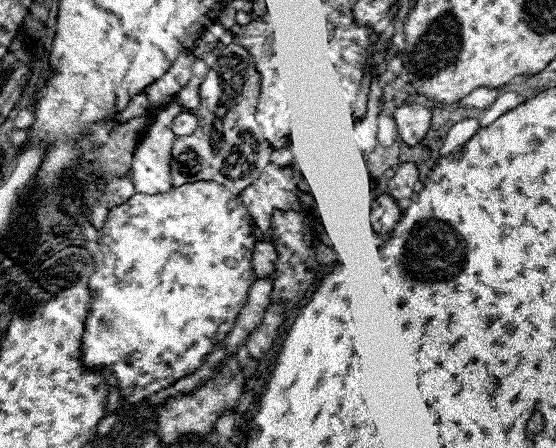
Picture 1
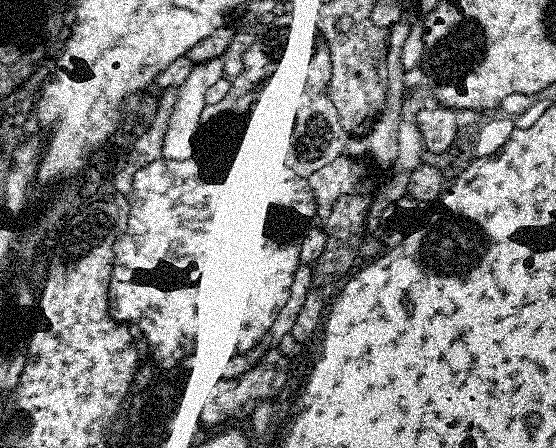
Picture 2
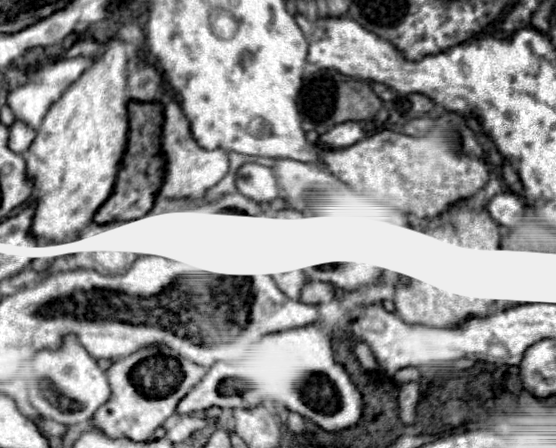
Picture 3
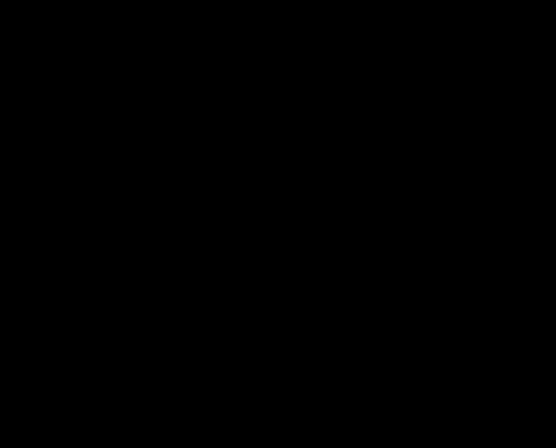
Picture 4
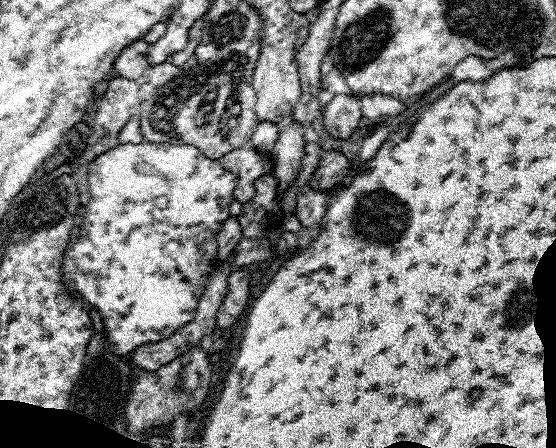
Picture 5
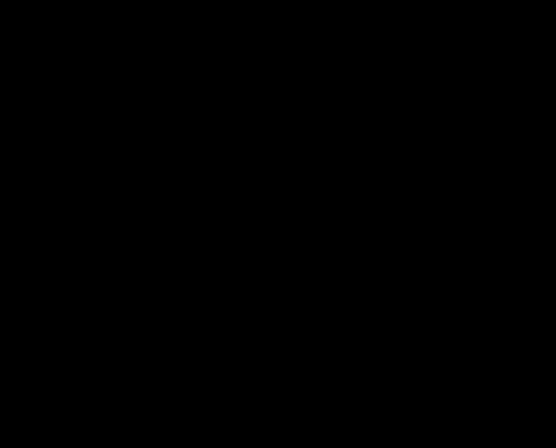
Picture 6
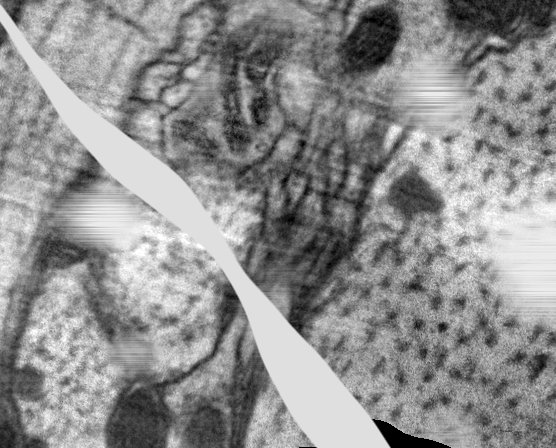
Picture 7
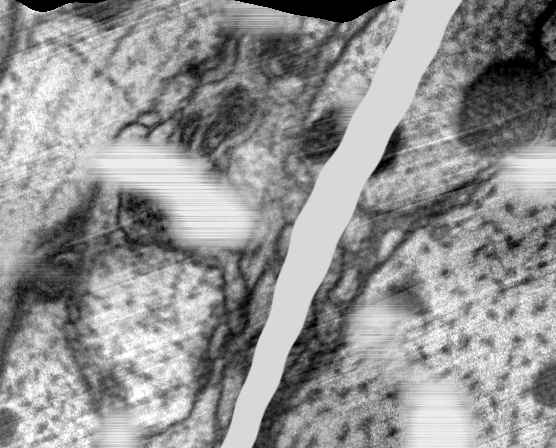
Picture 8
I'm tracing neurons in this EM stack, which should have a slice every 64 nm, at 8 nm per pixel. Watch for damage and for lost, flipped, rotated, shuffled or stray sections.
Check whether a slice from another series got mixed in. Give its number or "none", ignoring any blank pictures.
3

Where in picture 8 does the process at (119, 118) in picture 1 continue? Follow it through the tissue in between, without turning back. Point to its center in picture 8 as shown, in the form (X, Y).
(135, 136)

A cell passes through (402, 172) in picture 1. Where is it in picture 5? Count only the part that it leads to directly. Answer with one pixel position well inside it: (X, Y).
(332, 170)

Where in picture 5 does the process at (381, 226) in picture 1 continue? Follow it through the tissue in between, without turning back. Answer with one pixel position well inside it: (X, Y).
(310, 207)

